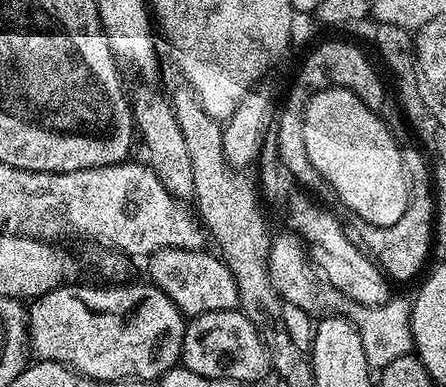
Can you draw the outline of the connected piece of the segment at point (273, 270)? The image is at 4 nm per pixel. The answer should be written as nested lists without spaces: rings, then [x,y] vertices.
[[[288,233],[282,234],[281,237],[273,236],[268,256],[270,279],[274,283],[280,300],[285,305],[302,307],[302,311],[313,315],[320,315],[325,311],[335,311],[337,314],[347,317],[362,339],[362,351],[366,351],[368,367],[373,371],[382,370],[390,363],[394,363],[394,359],[407,357],[413,352],[412,328],[410,327],[412,303],[407,296],[404,298],[392,295],[380,305],[360,305],[357,301],[348,300],[335,288],[323,289],[316,282],[315,275],[308,270],[309,250],[299,236]]]

